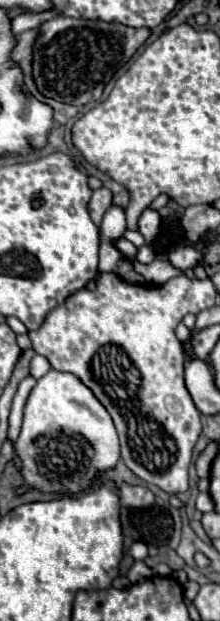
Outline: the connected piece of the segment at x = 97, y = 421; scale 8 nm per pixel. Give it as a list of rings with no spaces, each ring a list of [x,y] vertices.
[[[50,369],[34,385],[26,409],[24,425],[16,441],[22,459],[24,481],[42,493],[80,493],[94,483],[98,471],[110,471],[120,459],[118,435],[112,417],[96,401],[96,395],[74,375]]]

